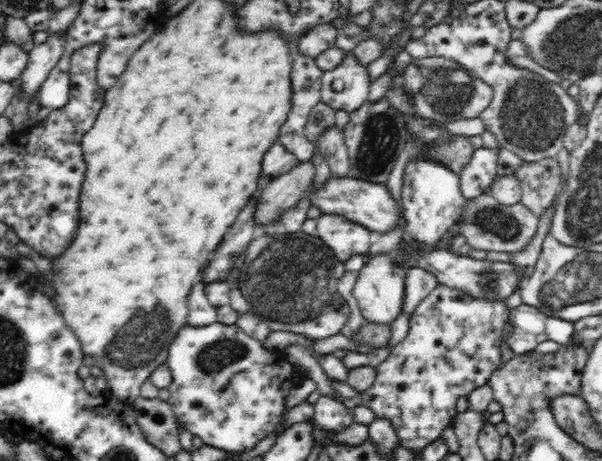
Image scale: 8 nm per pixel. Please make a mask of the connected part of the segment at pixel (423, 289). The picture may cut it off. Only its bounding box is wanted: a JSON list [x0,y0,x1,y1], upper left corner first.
[402,267,439,314]

